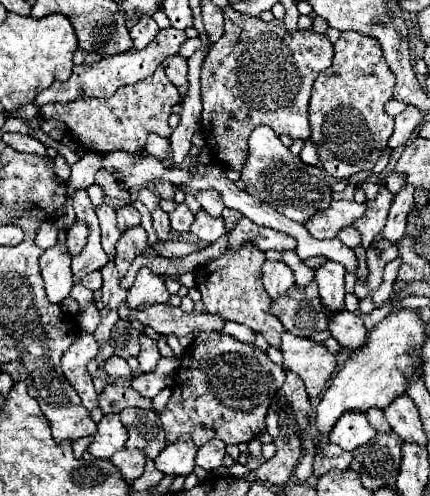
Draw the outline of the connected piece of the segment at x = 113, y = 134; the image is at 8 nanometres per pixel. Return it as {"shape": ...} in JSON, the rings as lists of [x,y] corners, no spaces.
{"shape":[[[160,66],[152,76],[142,82],[118,88],[110,98],[80,98],[74,102],[54,102],[42,106],[42,118],[62,120],[74,138],[76,144],[82,144],[86,150],[100,154],[112,150],[124,150],[128,154],[140,156],[146,146],[148,134],[158,134],[168,138],[172,128],[168,126],[168,116],[172,106],[180,104],[182,96],[178,88],[166,78],[164,68]]]}

